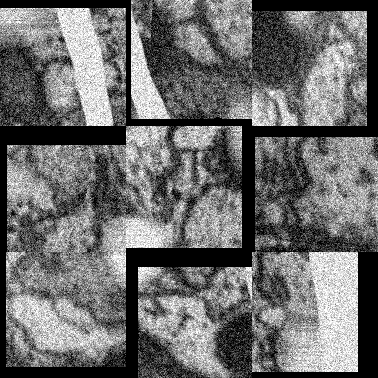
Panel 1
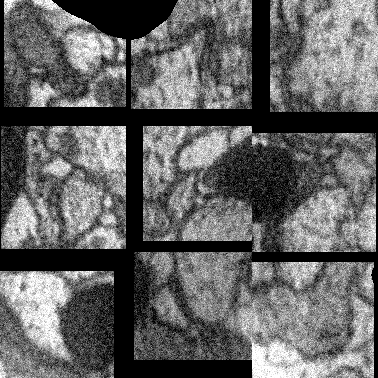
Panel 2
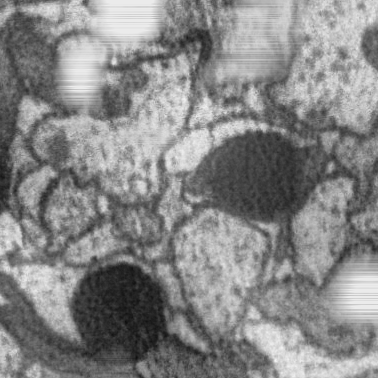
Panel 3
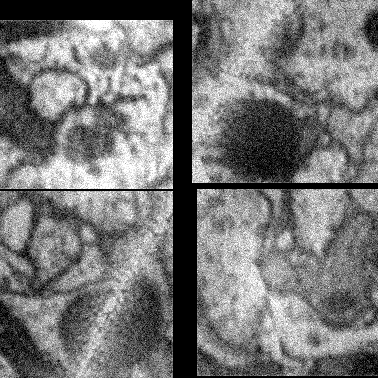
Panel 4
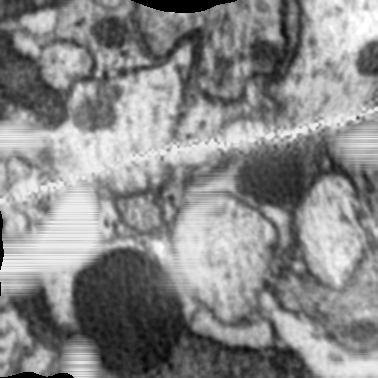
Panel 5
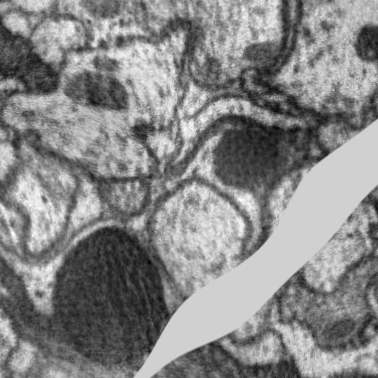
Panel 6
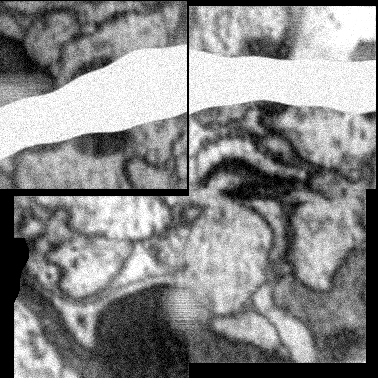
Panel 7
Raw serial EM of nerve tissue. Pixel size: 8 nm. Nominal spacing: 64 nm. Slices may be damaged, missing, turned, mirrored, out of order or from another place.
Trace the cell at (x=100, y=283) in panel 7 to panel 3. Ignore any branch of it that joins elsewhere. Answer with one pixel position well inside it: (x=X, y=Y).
(x=70, y=209)

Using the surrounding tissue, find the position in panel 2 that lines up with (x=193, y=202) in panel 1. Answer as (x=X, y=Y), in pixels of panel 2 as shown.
(x=192, y=214)

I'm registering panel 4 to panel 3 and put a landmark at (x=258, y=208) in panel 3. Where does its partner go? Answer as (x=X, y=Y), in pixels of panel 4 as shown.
(x=260, y=171)

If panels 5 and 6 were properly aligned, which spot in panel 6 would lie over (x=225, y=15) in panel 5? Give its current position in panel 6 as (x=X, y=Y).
(x=216, y=18)

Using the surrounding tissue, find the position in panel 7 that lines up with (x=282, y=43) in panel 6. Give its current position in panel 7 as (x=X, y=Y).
(x=277, y=41)

